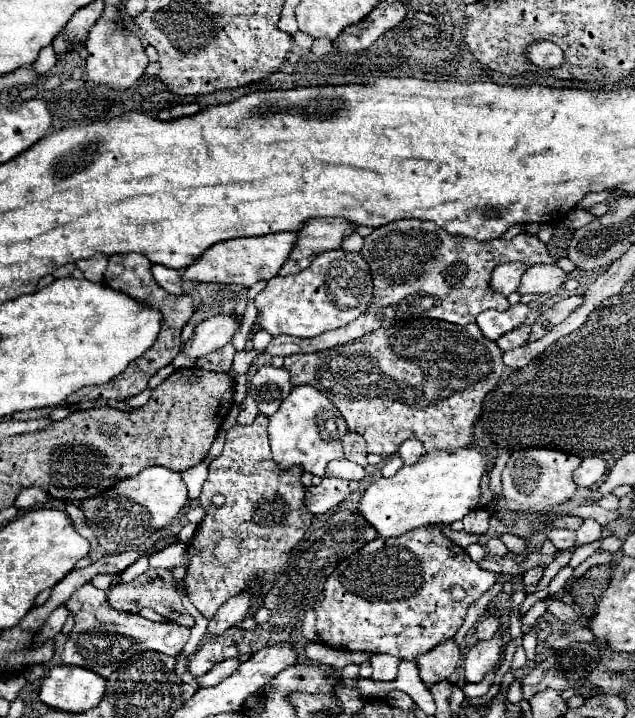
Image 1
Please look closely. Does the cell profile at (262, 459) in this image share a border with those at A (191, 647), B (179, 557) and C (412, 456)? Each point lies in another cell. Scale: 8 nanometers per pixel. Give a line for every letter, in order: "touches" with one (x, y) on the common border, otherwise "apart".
A: touches (196, 607)
B: touches (187, 555)
C: apart

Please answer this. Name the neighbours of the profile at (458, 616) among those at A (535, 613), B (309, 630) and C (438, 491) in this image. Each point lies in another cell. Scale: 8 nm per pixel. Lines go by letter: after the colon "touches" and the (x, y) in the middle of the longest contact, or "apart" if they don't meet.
A: apart
B: touches (317, 625)
C: touches (410, 530)

